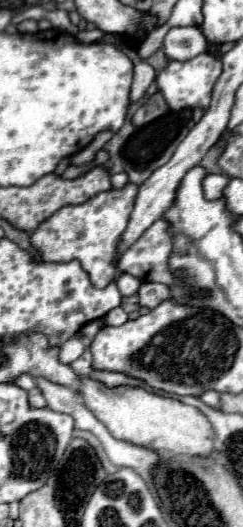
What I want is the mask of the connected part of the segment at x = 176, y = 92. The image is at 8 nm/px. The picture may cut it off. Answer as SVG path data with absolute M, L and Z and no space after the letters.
M199 54L187 62L177 62L177 60L169 62L167 68L157 76L157 84L171 110L175 110L175 112L183 110L183 108L207 110L209 102L211 102L211 92L213 92L213 86L217 82L219 74L221 74L221 60L213 58L209 54Z

